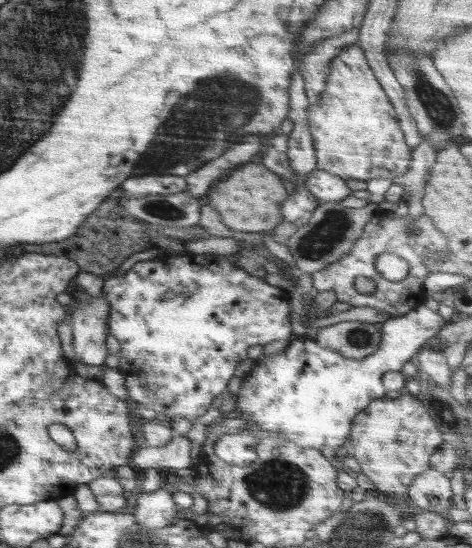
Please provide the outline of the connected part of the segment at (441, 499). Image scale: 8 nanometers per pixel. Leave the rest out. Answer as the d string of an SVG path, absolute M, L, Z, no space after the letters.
M433 467L417 475L409 485L409 498L413 505L427 512L443 514L448 512L454 504L450 478Z

